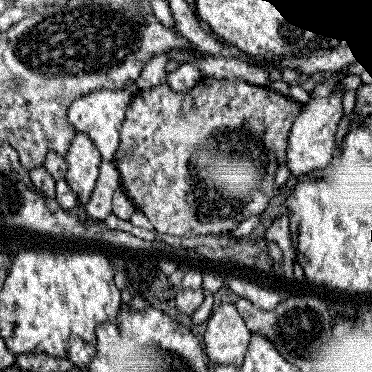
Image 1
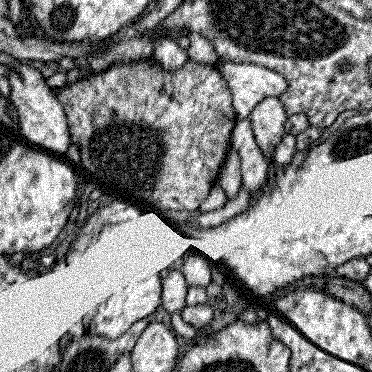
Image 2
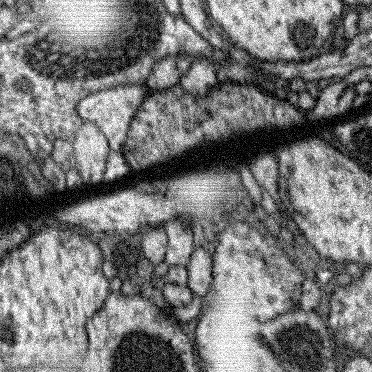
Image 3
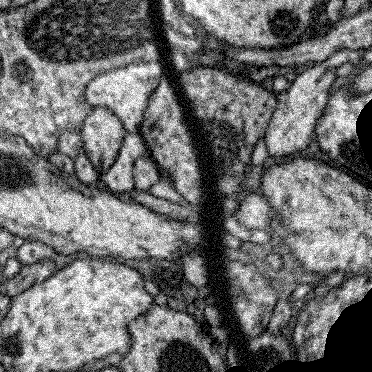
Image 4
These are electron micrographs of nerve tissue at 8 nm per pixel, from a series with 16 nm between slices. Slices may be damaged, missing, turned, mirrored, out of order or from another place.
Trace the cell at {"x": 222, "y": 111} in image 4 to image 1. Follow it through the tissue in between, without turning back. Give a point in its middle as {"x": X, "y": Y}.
{"x": 224, "y": 142}

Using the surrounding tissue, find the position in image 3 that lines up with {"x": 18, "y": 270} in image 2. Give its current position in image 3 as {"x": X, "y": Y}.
{"x": 353, "y": 288}

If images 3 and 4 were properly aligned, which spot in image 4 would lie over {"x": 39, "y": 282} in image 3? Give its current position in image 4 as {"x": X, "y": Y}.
{"x": 60, "y": 303}

